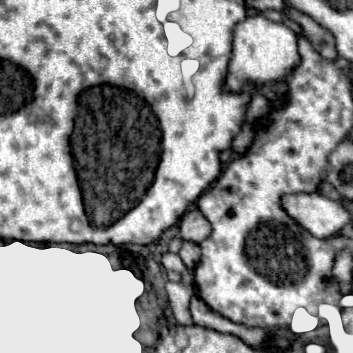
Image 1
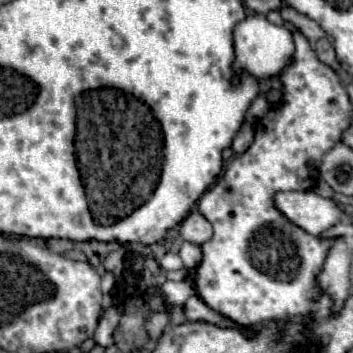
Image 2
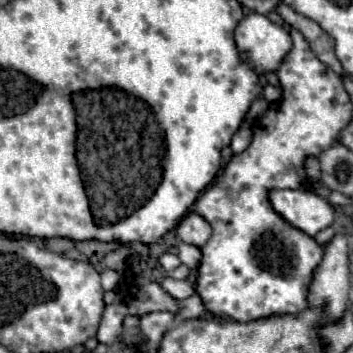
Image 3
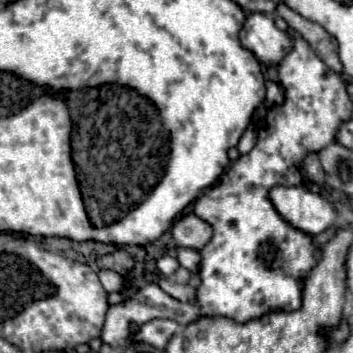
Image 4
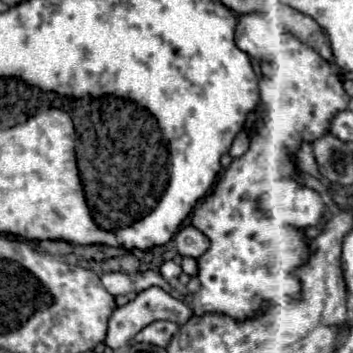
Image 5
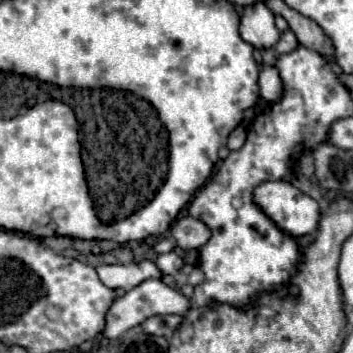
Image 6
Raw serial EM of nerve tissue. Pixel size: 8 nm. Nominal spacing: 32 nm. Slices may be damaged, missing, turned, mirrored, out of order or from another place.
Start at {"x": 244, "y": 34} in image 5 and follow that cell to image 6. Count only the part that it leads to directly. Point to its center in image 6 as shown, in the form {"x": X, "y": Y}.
{"x": 256, "y": 28}

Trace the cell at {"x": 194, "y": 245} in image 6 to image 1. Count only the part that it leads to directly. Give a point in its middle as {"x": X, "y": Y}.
{"x": 194, "y": 228}

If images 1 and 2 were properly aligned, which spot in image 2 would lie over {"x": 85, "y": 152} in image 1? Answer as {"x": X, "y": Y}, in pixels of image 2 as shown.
{"x": 87, "y": 152}

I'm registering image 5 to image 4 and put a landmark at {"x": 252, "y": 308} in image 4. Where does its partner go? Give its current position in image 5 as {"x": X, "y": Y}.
{"x": 250, "y": 310}

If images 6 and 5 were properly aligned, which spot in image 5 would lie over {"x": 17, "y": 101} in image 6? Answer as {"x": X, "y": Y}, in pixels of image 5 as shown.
{"x": 17, "y": 111}

